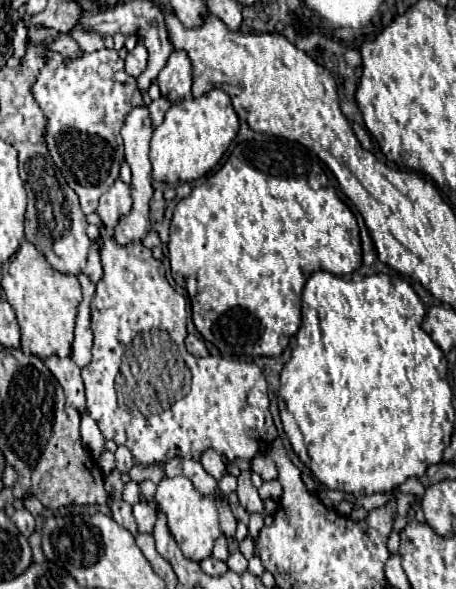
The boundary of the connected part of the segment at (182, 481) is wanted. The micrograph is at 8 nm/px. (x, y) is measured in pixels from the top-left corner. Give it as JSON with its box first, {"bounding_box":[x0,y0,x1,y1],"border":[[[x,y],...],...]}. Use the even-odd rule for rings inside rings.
{"bounding_box":[155,477,221,561],"border":[[[163,477],[157,485],[155,505],[167,517],[169,531],[187,559],[203,561],[211,557],[213,543],[221,535],[221,527],[217,519],[217,507],[209,497],[201,495],[187,477]]]}

